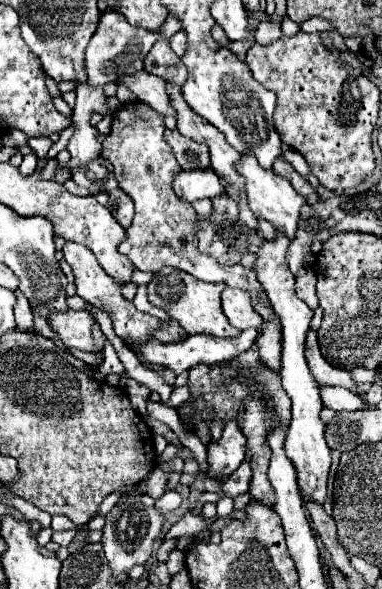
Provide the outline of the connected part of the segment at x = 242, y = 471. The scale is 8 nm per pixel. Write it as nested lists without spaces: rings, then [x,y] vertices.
[[[246,458],[246,460],[240,464],[240,468],[230,476],[230,480],[222,484],[222,490],[224,490],[226,496],[234,498],[234,496],[238,496],[238,494],[248,492],[248,488],[250,488],[250,478],[252,478],[252,466],[250,466],[250,464],[252,464],[250,458]]]

